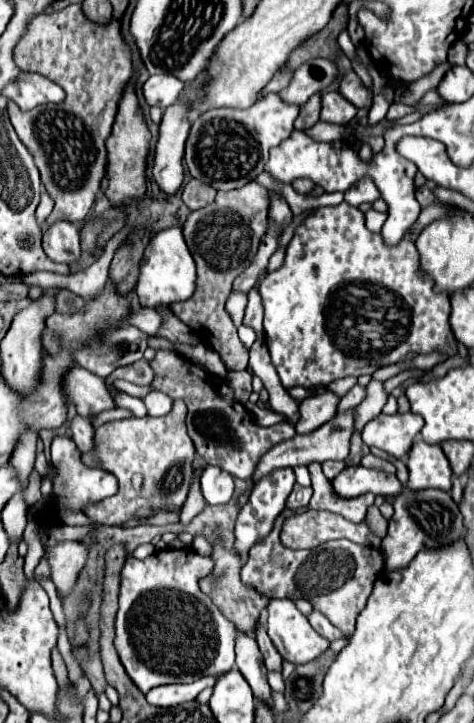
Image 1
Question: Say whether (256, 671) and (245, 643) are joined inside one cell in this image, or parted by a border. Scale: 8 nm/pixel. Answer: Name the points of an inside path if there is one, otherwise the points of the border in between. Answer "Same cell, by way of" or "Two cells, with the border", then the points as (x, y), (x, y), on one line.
Same cell, by way of (251, 657)

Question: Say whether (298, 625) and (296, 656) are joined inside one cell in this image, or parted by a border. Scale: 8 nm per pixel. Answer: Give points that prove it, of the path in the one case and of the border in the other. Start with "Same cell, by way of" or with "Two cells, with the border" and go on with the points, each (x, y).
Same cell, by way of (296, 645)

